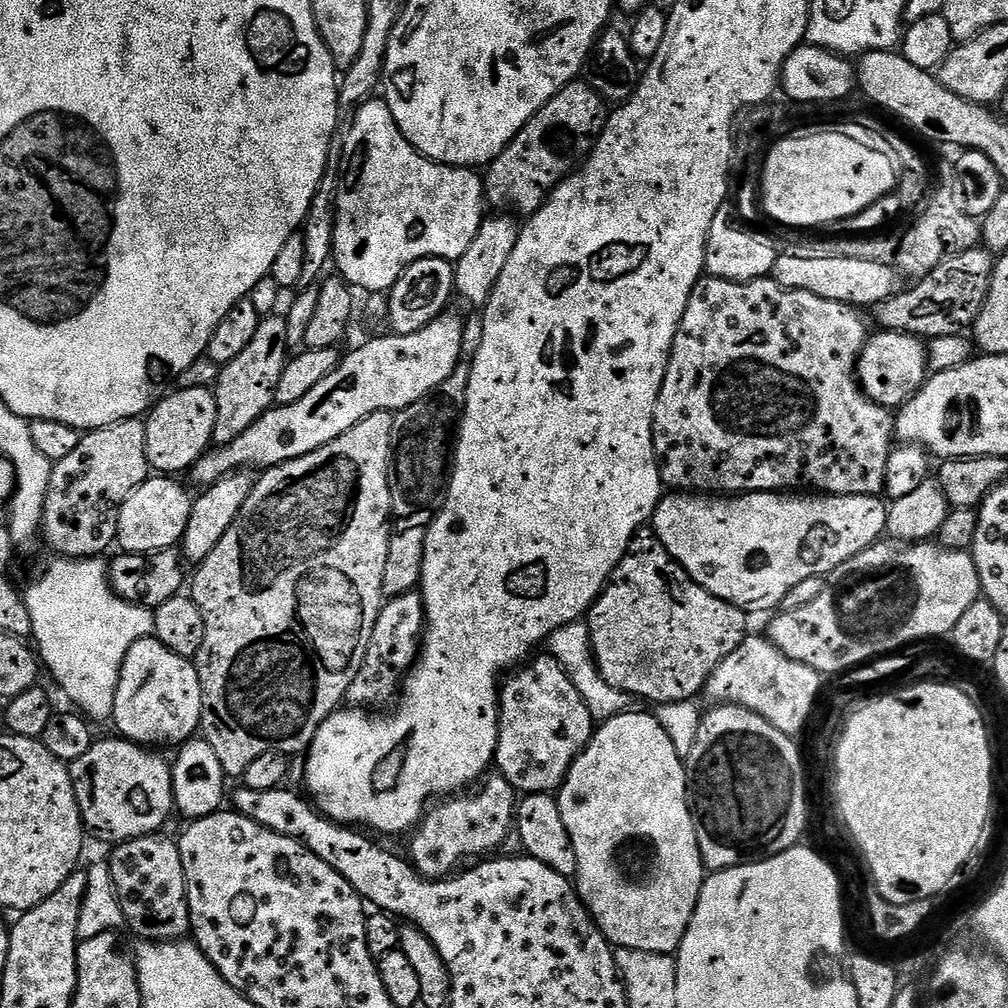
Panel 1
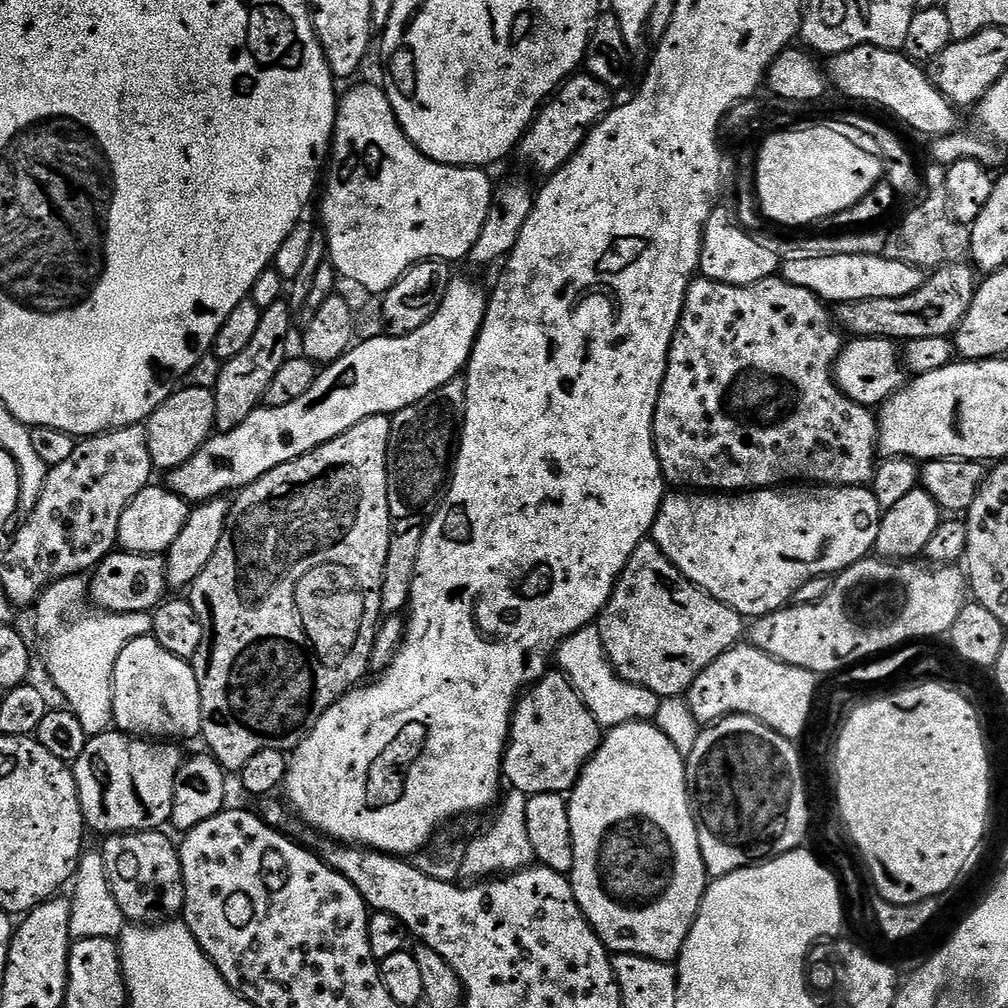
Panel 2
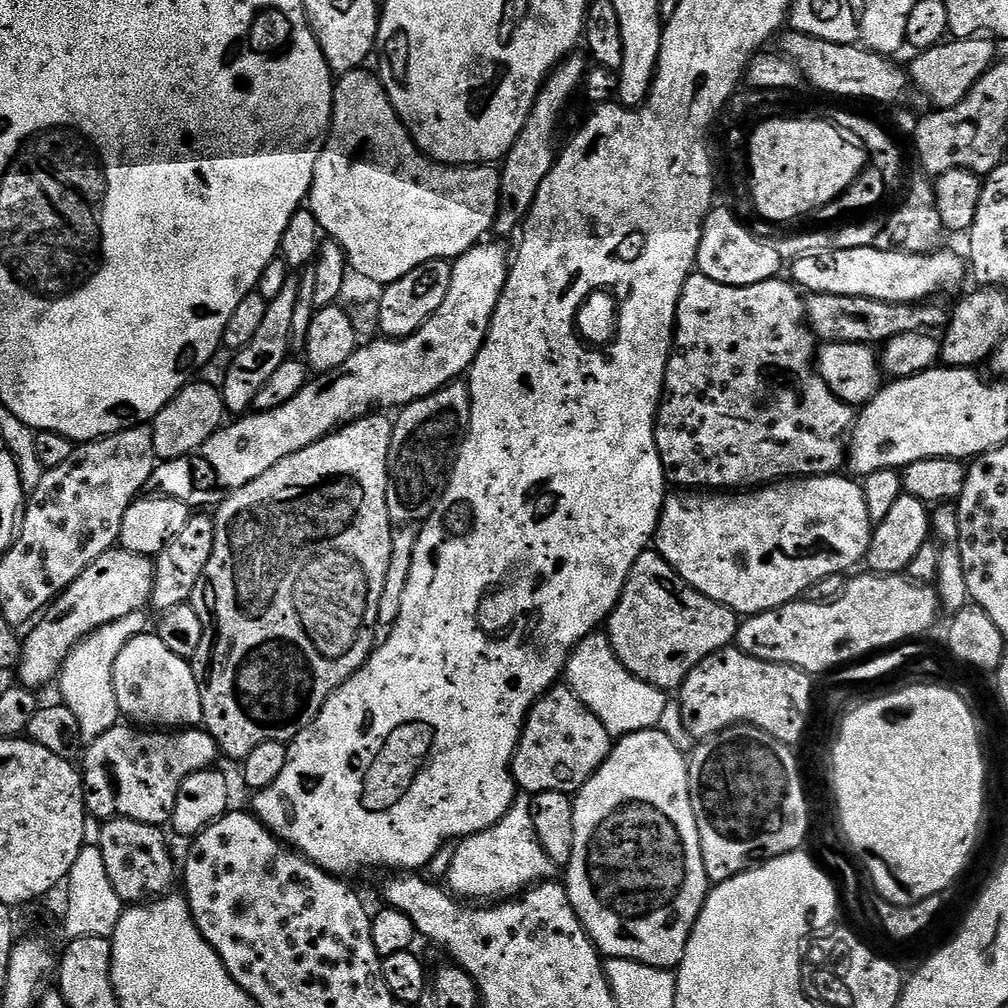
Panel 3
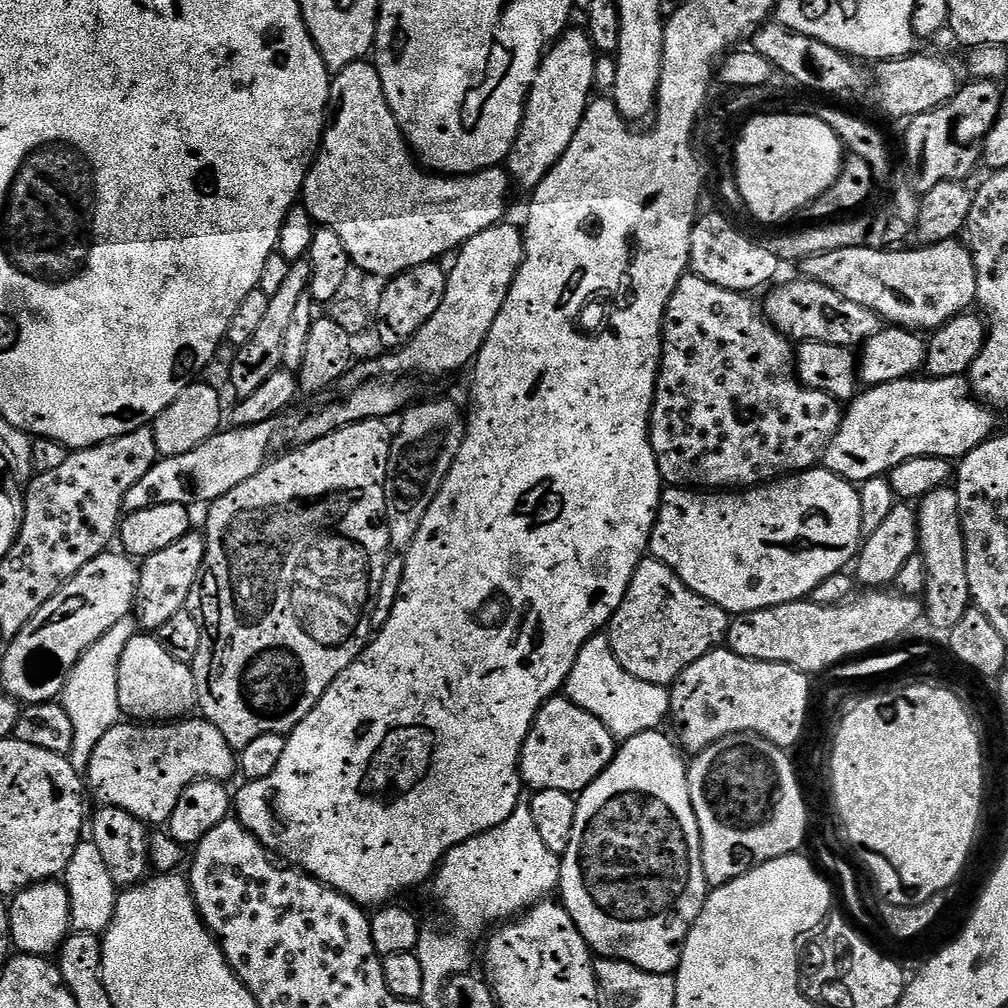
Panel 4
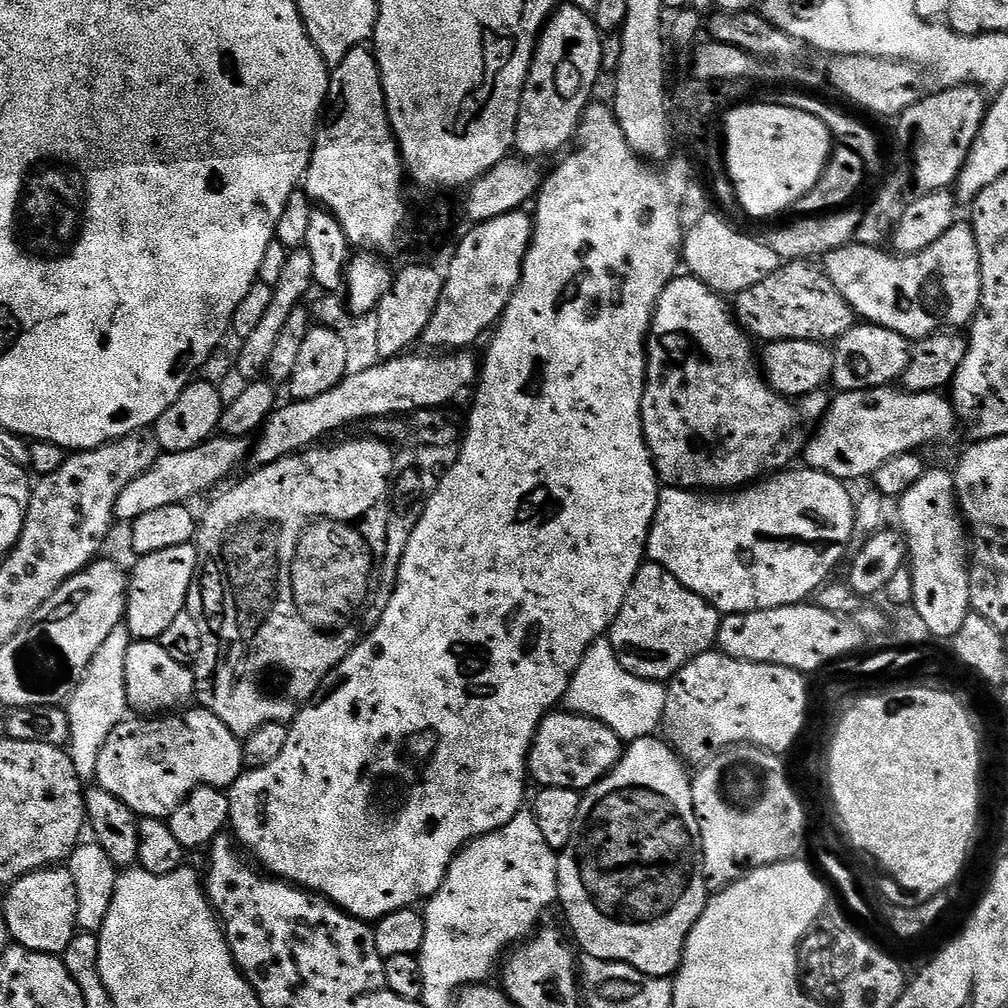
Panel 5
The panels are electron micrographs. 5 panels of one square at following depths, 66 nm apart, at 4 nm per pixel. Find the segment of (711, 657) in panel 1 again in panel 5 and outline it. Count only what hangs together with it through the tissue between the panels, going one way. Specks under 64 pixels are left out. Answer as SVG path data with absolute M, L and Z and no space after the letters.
M641 564L622 610L614 618L610 639L618 662L643 680L667 682L682 666L716 648L722 614L706 598L694 594L661 564Z

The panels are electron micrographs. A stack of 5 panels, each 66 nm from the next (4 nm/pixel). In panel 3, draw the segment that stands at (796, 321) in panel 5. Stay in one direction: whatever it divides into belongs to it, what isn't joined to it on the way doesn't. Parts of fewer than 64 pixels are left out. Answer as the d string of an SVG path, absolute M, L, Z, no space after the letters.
M838 294L809 295L806 300L806 315L811 331L821 341L833 344L870 344L883 346L898 334L928 332L943 329L950 319L949 309L940 302L919 304L895 304L861 296L839 296Z

